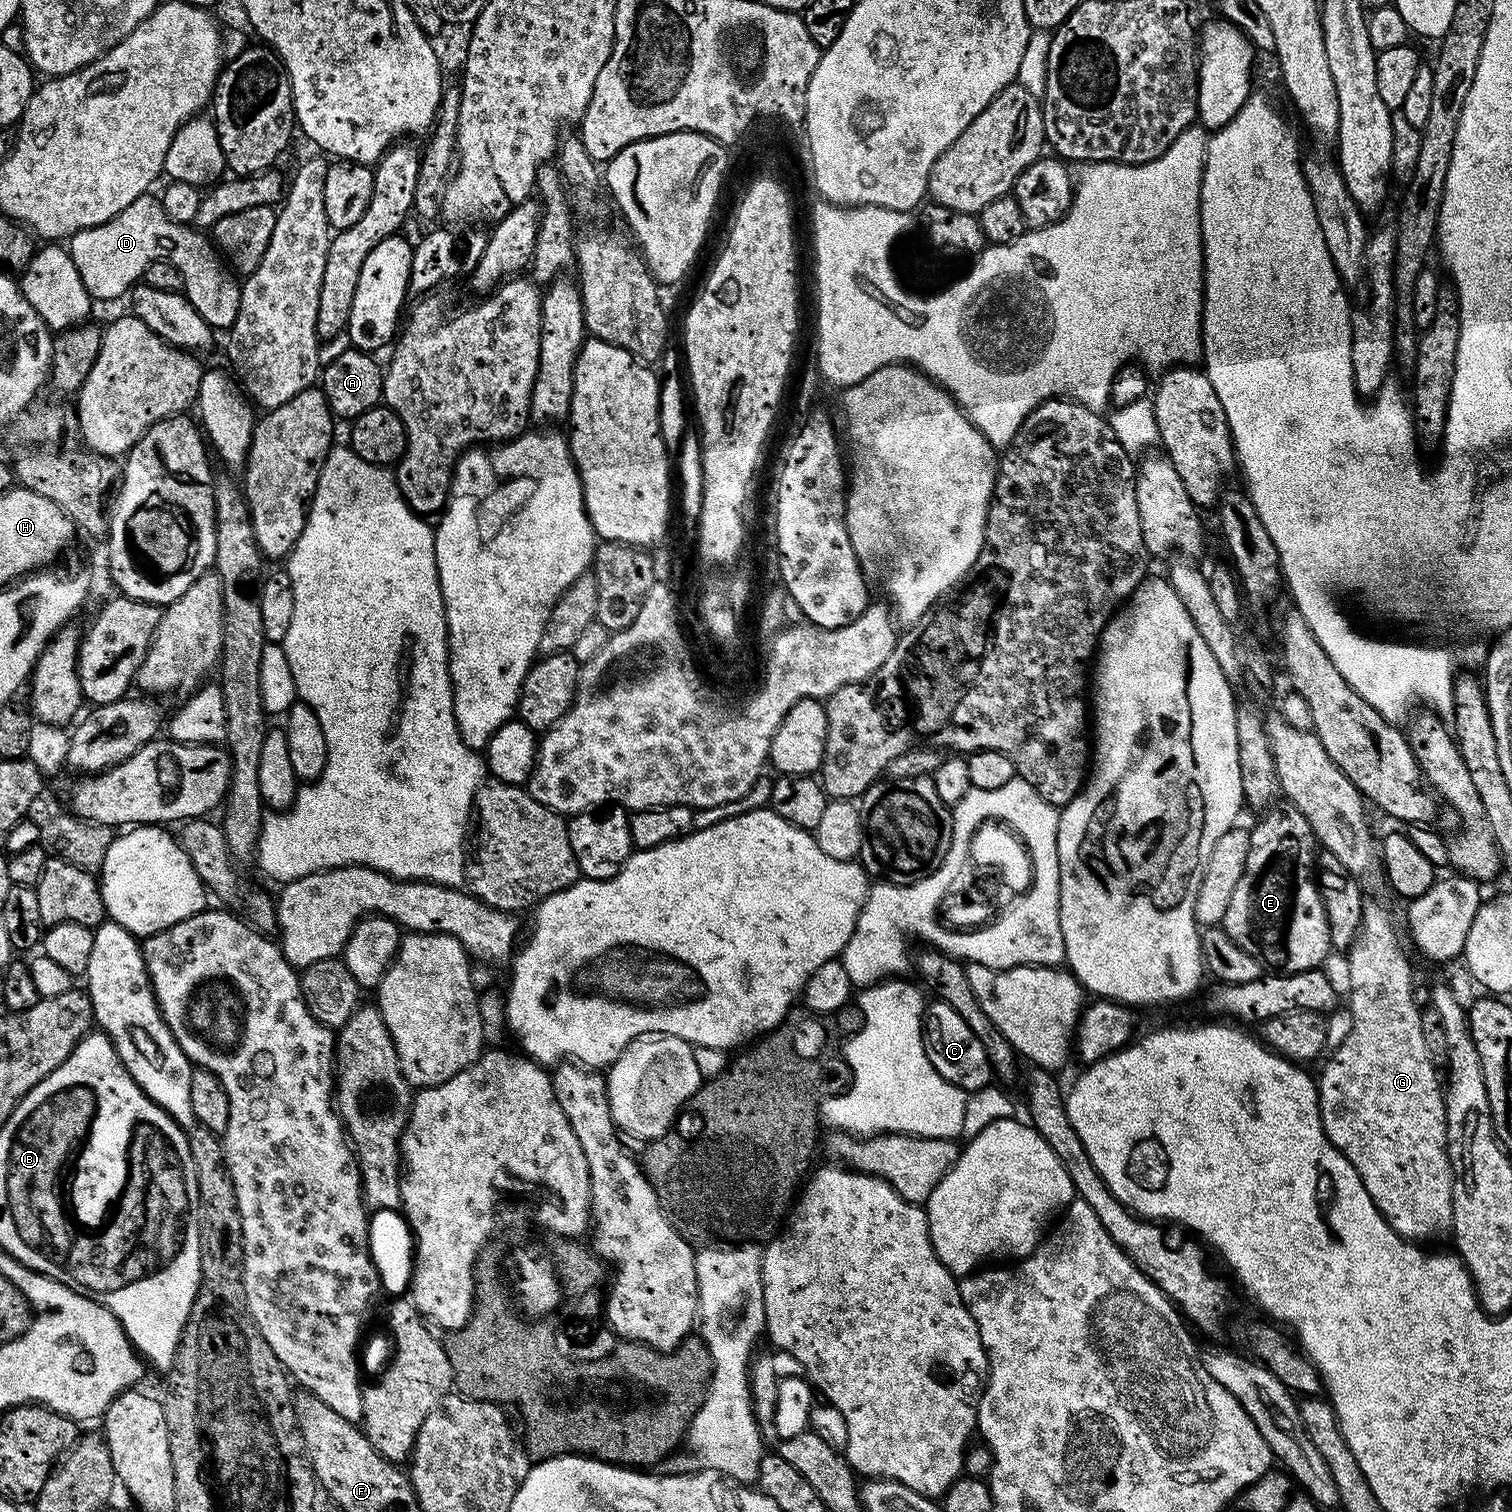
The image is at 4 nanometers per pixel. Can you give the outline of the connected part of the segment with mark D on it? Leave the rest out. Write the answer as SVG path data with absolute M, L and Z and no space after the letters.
M145 194L134 198L134 202L130 202L130 206L126 206L126 210L122 210L114 218L73 234L66 247L74 266L78 266L78 274L82 274L82 286L86 286L93 301L118 299L124 291L125 295L143 277L145 270L155 260L168 260L180 272L183 295L187 296L200 317L212 329L231 329L234 318L238 318L241 281L234 275L233 269L225 263L215 243L203 231L170 219L155 195Z

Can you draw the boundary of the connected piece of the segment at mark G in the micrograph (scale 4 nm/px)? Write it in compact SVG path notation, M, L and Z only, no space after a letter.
M1365 903L1364 913L1360 918L1360 931L1356 933L1356 939L1352 947L1346 953L1348 959L1348 980L1352 983L1352 993L1348 996L1346 1007L1353 1014L1353 1024L1350 1026L1350 1034L1337 1048L1331 1049L1328 1061L1323 1061L1324 1069L1318 1075L1318 1095L1320 1098L1320 1121L1324 1132L1328 1135L1328 1141L1336 1147L1344 1157L1354 1166L1356 1173L1362 1178L1374 1206L1384 1216L1384 1220L1390 1227L1403 1238L1413 1242L1425 1242L1435 1236L1447 1237L1452 1231L1452 1163L1448 1157L1448 1143L1446 1143L1446 1110L1444 1109L1444 1093L1442 1080L1436 1077L1437 1065L1432 1063L1430 1050L1426 1050L1426 1038L1422 1038L1422 1022L1420 1021L1421 1005L1416 1005L1416 996L1412 993L1412 964L1396 937L1396 928L1388 917L1388 912L1380 904Z

